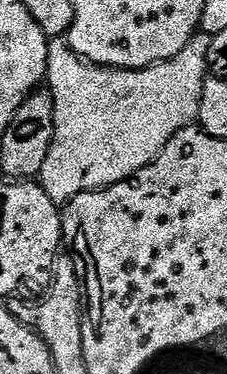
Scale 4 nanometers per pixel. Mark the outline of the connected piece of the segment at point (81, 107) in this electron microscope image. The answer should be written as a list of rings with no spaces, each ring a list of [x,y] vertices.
[[[196,34],[190,39],[188,46],[184,46],[184,50],[180,50],[180,54],[176,54],[171,60],[165,60],[147,68],[105,68],[102,64],[94,64],[91,60],[83,60],[81,56],[77,56],[70,49],[69,39],[51,39],[48,46],[48,70],[46,71],[45,83],[48,85],[48,91],[54,103],[54,137],[52,138],[52,146],[48,150],[48,158],[44,158],[44,166],[40,173],[40,183],[48,194],[48,198],[52,198],[54,204],[64,206],[69,200],[76,198],[76,194],[84,194],[92,190],[107,188],[116,182],[124,182],[130,176],[135,176],[141,168],[151,164],[164,150],[164,146],[168,146],[168,142],[177,132],[191,127],[198,118],[200,94],[204,90],[204,82],[208,75],[206,59],[208,58],[209,45],[209,36]]]

